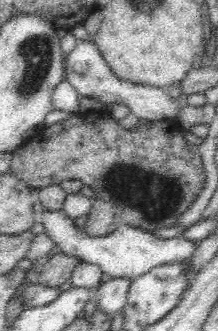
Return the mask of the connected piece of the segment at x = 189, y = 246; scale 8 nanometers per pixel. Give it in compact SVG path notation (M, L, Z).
M62 209L59 211L45 210L42 214L46 234L54 243L59 244L60 252L99 266L105 277L129 278L133 281L136 277L150 272L154 267L175 262L189 262L196 250L196 242L181 238L181 236L163 239L155 237L153 232L127 225L120 225L109 235L90 236L87 235L84 228L77 228L73 222L74 219L65 215Z

